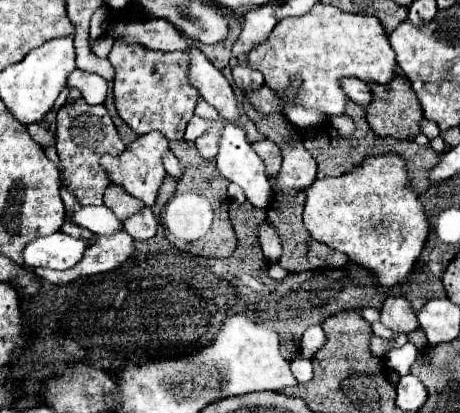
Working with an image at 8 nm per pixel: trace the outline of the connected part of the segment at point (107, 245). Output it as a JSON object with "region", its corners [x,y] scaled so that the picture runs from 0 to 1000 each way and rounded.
{"region":[[[141,535],[133,545],[133,564],[150,564],[154,574],[185,574],[185,579],[193,579],[193,603],[185,603],[185,622],[159,651],[126,656],[102,646],[76,649],[78,666],[89,671],[89,676],[98,676],[98,680],[107,680],[107,685],[141,690],[141,680],[163,680],[167,671],[198,671],[198,666],[237,661],[246,651],[259,651],[289,617],[289,574],[272,554],[259,554],[246,569],[207,569],[202,559],[193,559],[185,550],[172,550],[172,545],[154,540],[154,535]]]}

